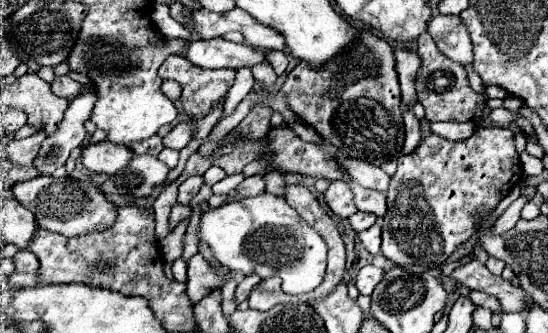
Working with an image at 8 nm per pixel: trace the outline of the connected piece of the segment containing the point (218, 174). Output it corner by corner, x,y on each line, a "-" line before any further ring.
211,166
203,175
204,183
208,186
213,186
220,181
220,179
224,179
227,174
221,170
220,167

